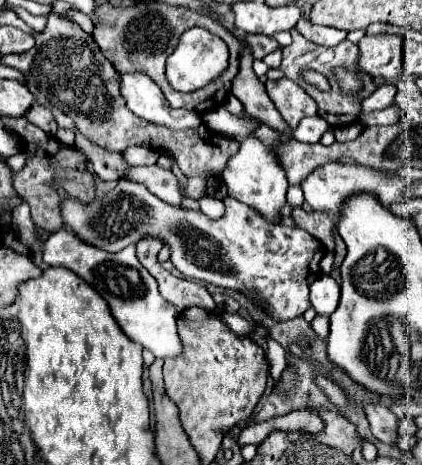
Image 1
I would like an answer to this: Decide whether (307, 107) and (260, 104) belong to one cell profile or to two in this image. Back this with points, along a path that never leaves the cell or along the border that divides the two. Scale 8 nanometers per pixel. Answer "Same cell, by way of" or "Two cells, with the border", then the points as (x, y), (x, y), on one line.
Two cells, with the border (264, 84), (268, 97), (277, 107), (278, 113), (281, 113), (286, 125), (289, 125), (292, 129)

